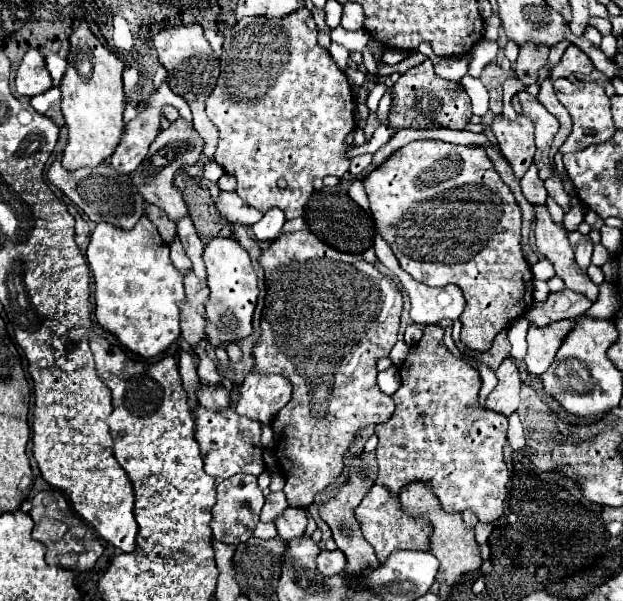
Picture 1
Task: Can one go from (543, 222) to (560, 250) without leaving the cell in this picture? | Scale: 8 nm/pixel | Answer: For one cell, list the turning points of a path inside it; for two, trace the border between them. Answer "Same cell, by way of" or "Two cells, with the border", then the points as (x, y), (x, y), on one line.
Same cell, by way of (550, 239)

